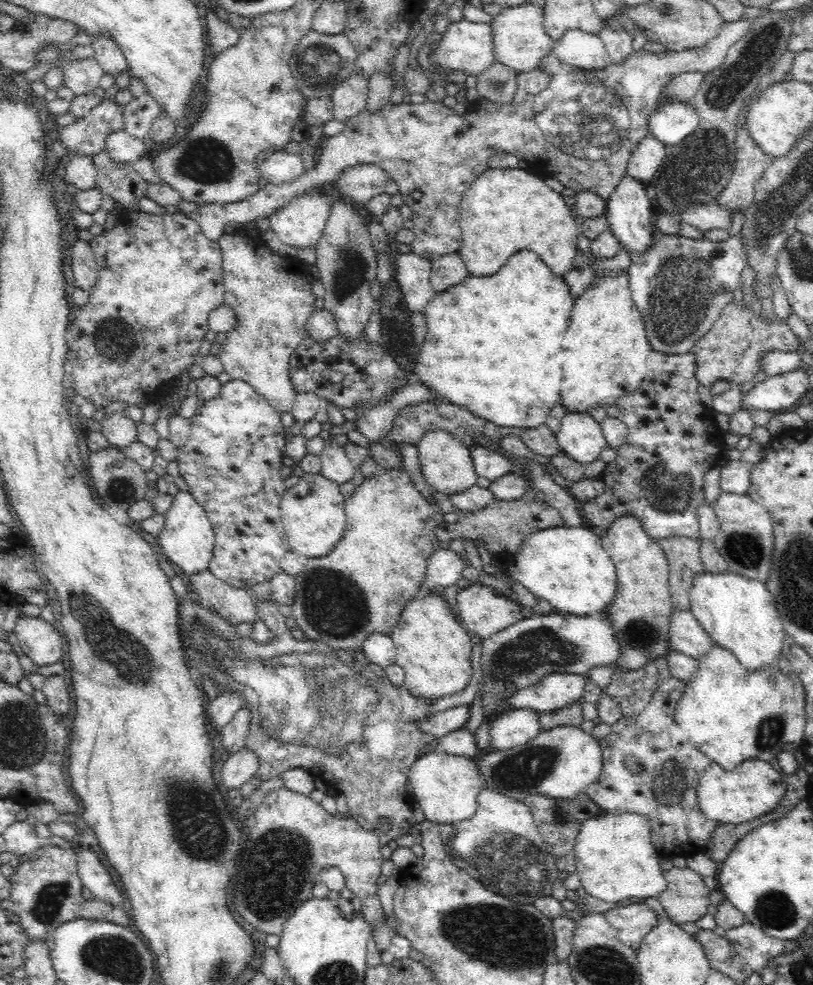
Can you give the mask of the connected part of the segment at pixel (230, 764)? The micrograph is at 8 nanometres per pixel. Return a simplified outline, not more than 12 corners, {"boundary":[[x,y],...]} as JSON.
{"boundary":[[244,747],[221,768],[220,786],[240,789],[258,770],[258,757]]}

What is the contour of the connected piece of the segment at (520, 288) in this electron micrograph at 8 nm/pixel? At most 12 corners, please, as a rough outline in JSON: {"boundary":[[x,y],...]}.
{"boundary":[[534,252],[423,310],[413,374],[500,428],[562,400],[574,298]]}

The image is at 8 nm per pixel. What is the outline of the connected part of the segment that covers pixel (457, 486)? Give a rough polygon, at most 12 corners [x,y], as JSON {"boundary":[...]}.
{"boundary":[[444,429],[415,447],[425,482],[450,497],[476,483],[470,447]]}

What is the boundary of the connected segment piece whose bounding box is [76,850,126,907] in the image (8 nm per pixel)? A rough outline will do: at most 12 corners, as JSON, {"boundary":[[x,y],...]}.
{"boundary":[[80,850],[77,874],[96,899],[124,906],[125,898],[92,850]]}

